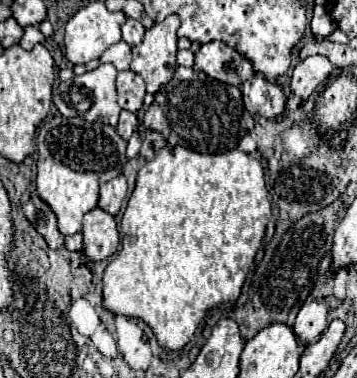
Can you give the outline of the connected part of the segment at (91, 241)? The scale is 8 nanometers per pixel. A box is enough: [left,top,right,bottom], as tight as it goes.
[83,207,119,261]

